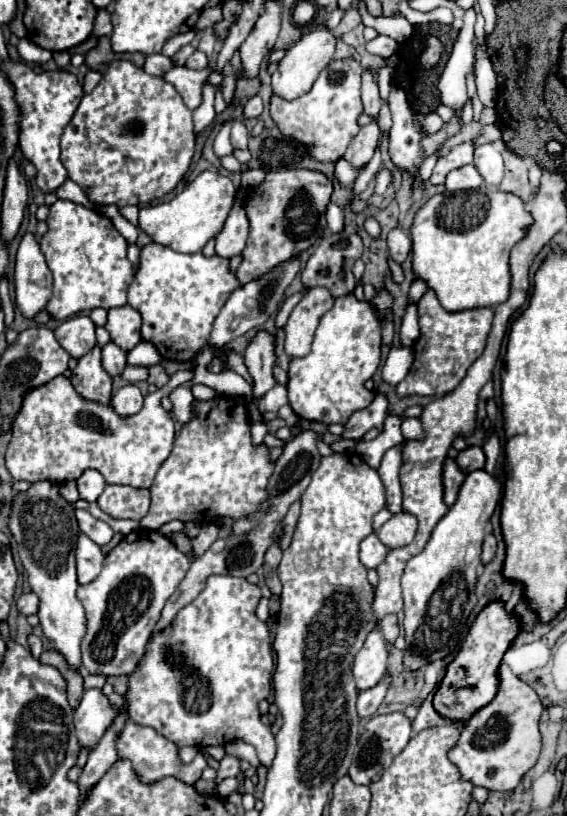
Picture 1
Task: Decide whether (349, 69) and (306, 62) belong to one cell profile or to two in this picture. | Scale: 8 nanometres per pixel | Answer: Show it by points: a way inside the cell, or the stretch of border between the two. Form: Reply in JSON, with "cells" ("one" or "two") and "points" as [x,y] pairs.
{"cells":"two","points":[[293,100],[306,94],[313,87],[317,76],[323,71],[323,68],[326,68],[334,59]]}

